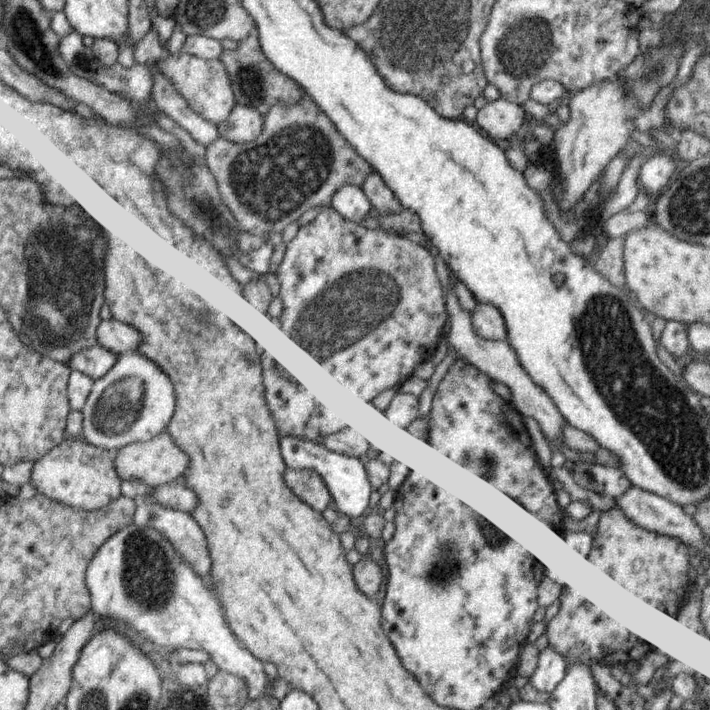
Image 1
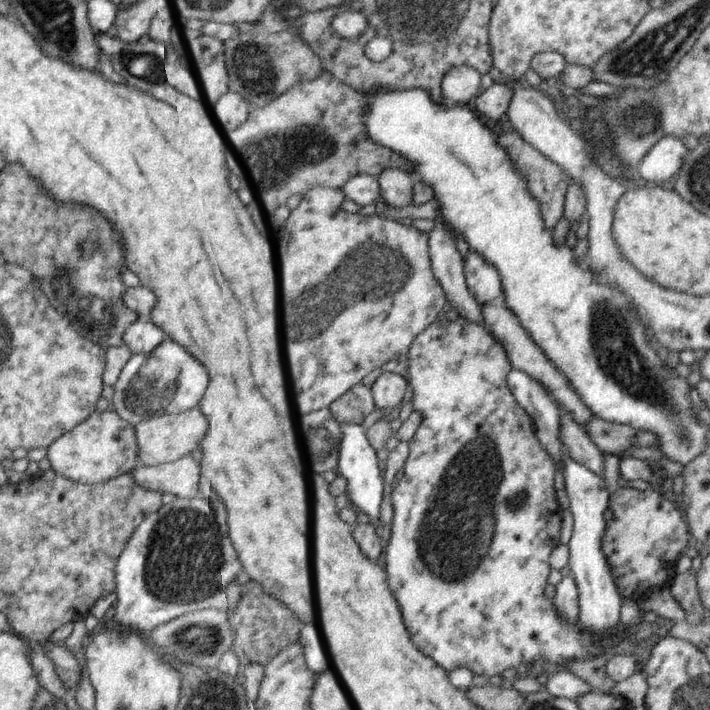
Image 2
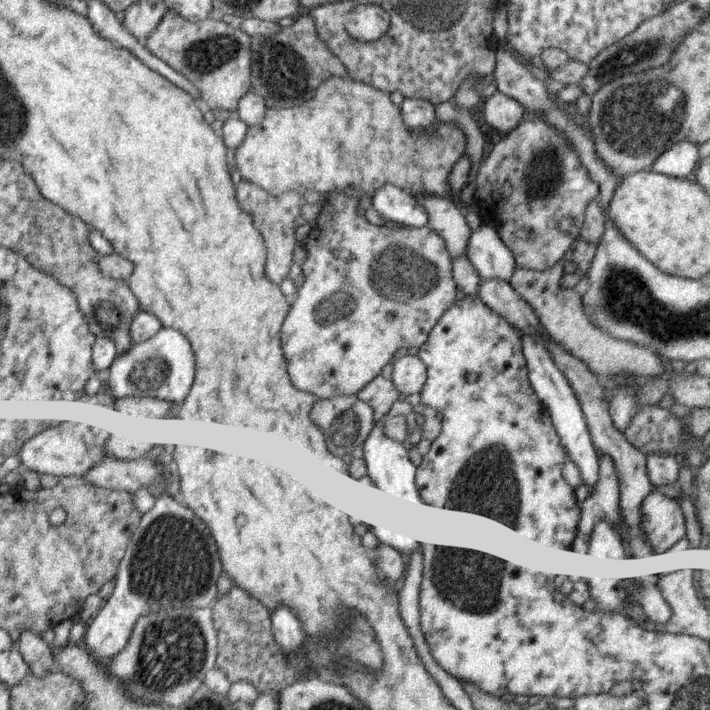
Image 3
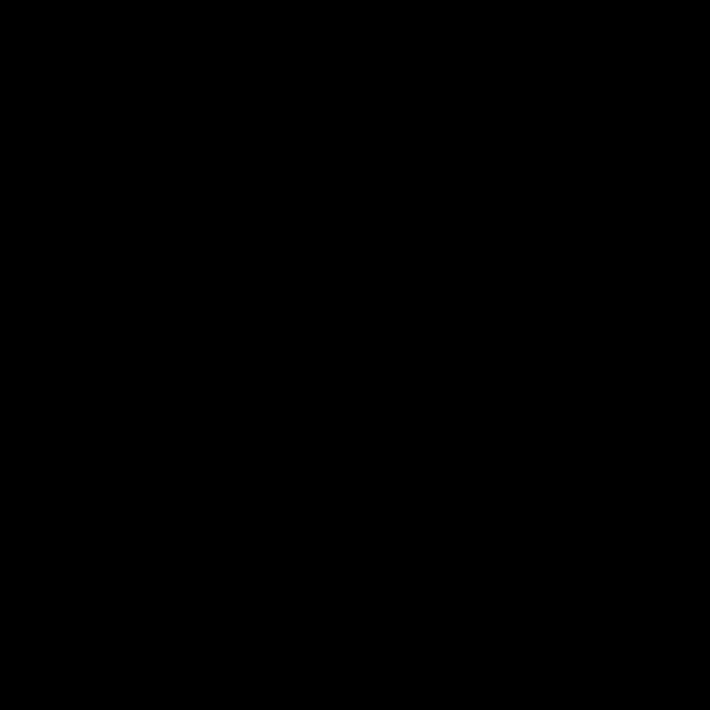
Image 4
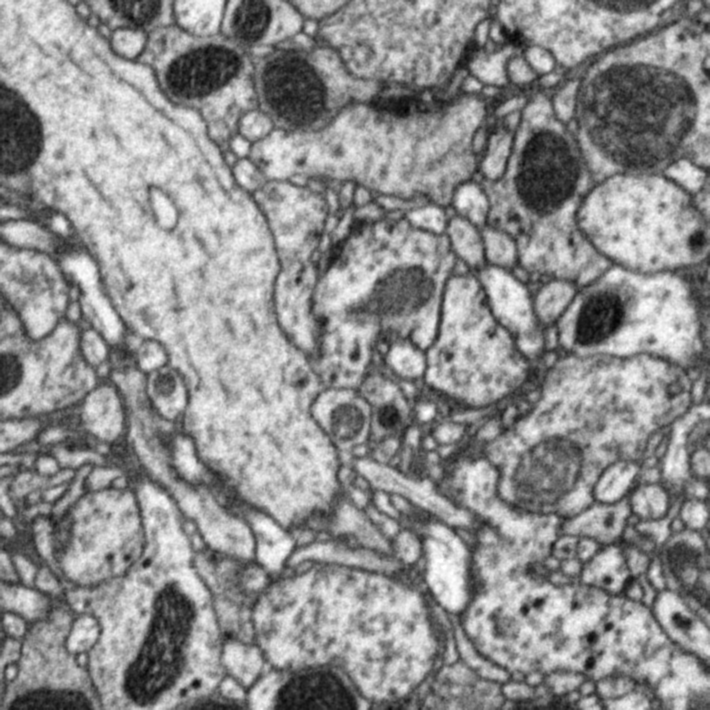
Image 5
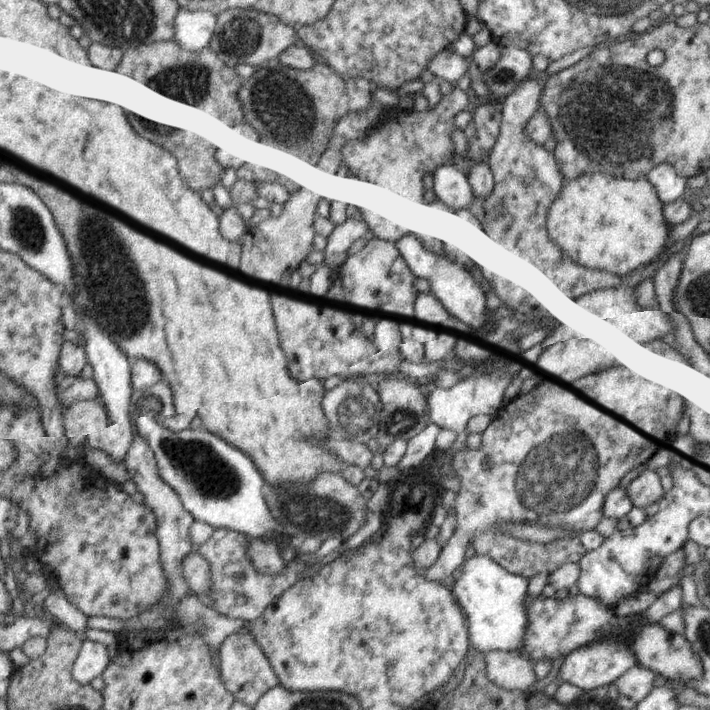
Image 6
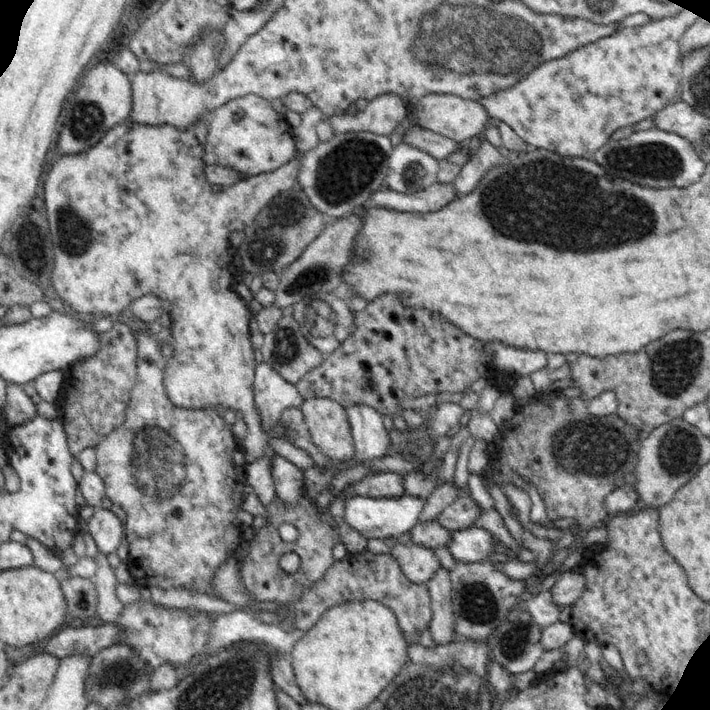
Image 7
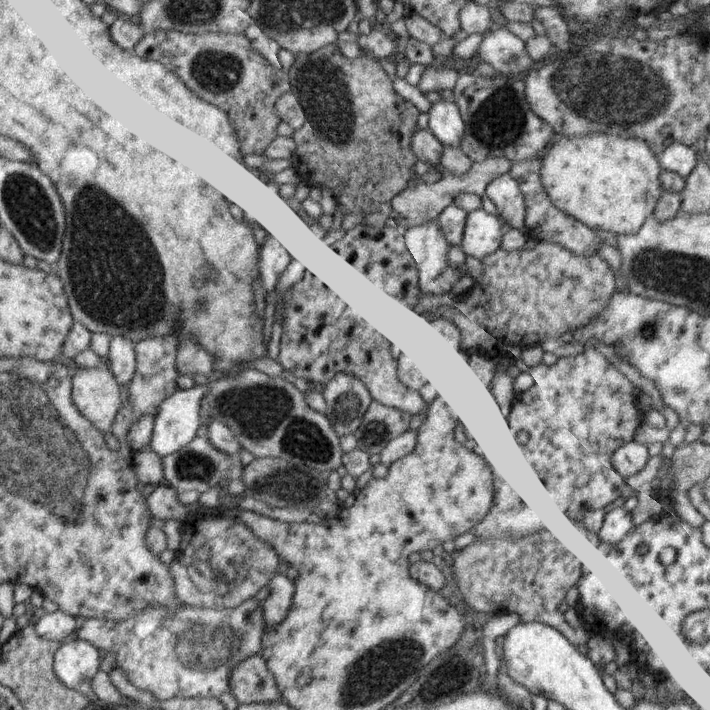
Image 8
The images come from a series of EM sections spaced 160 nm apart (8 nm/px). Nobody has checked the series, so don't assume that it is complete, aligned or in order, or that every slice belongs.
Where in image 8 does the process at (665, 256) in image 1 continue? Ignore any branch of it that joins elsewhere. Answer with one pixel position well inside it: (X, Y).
(610, 183)

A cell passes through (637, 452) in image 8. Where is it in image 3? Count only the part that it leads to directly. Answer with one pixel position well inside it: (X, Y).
(663, 521)

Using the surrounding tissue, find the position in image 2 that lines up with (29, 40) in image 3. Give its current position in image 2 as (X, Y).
(37, 66)

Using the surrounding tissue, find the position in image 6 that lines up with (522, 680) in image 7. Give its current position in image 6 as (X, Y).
(526, 48)

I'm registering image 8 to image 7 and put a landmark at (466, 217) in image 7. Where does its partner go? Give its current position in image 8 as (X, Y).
(179, 344)

